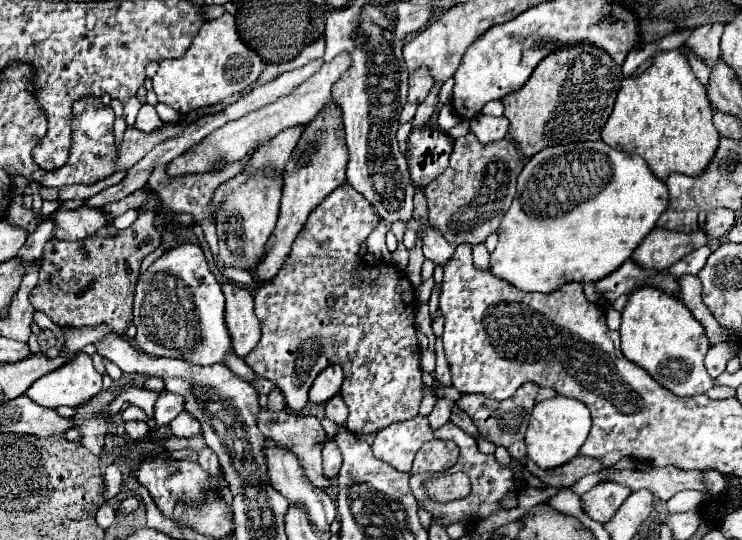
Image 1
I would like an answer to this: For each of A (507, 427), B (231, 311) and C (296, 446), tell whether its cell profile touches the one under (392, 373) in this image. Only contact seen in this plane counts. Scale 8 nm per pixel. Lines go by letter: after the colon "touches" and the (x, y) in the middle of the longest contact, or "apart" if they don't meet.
A: apart
B: touches (259, 324)
C: touches (293, 411)

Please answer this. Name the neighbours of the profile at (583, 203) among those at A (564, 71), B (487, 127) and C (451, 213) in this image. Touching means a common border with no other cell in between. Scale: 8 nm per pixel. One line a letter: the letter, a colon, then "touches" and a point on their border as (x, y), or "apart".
A: touches (562, 144)
B: apart
C: touches (514, 196)

